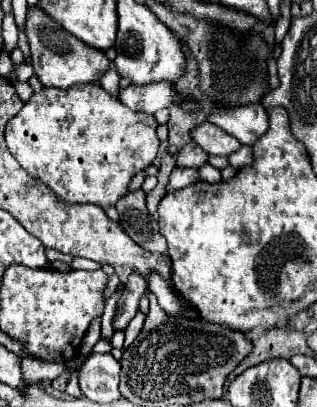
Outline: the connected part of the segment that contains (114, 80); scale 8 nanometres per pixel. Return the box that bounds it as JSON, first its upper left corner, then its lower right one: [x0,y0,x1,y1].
[100,66,120,96]

